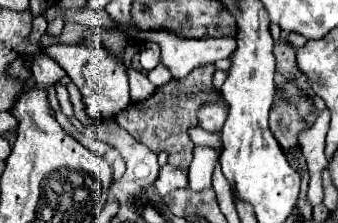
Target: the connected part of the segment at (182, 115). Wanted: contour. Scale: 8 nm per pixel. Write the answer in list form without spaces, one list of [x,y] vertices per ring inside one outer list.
[[[207,64],[201,68],[195,68],[191,76],[183,80],[171,80],[155,90],[155,94],[143,102],[133,102],[125,110],[121,110],[115,120],[119,126],[123,126],[137,142],[143,142],[151,152],[159,154],[165,152],[169,156],[169,164],[181,170],[187,170],[193,160],[193,148],[195,144],[189,138],[189,128],[195,126],[197,112],[203,104],[219,104],[223,102],[221,92],[213,86],[213,74],[215,66]]]

